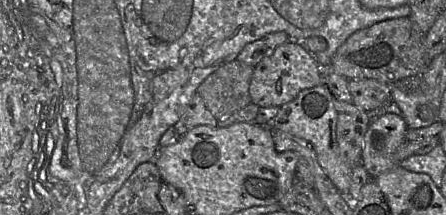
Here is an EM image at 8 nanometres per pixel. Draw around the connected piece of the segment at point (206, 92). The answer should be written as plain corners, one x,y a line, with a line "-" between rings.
235,59
218,67
199,85
197,93
215,118
225,119
251,102
249,88
253,71
254,67

